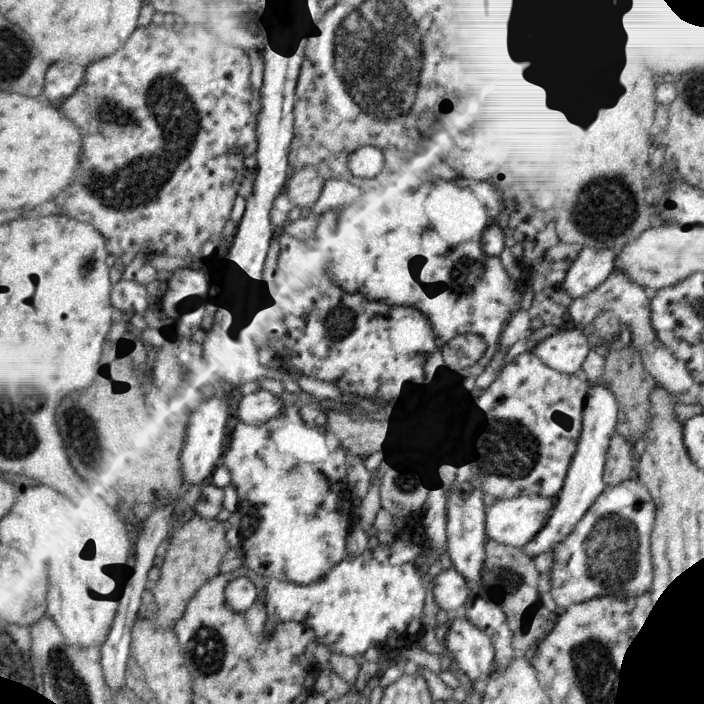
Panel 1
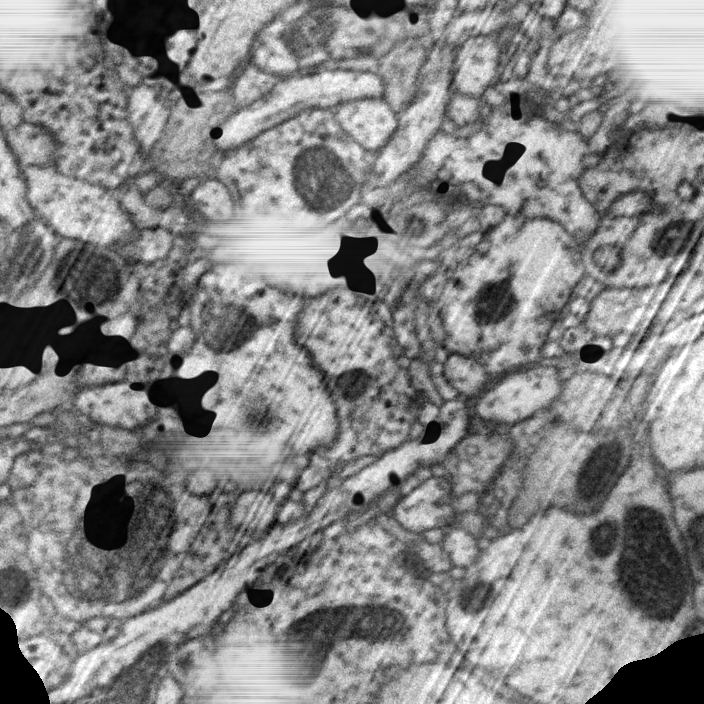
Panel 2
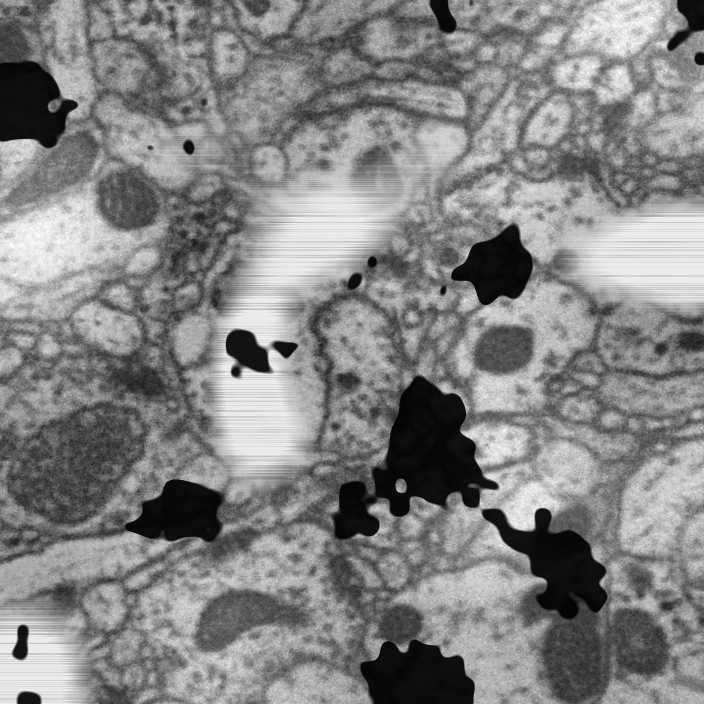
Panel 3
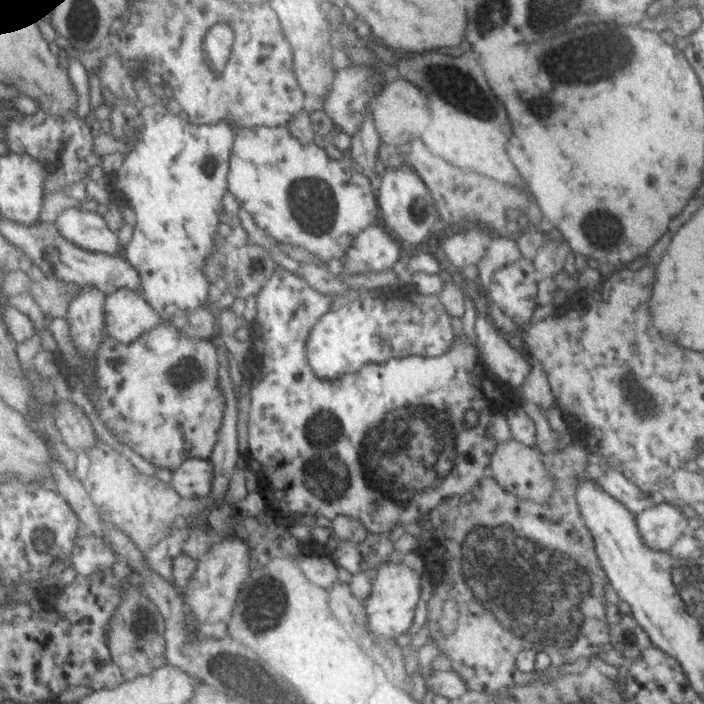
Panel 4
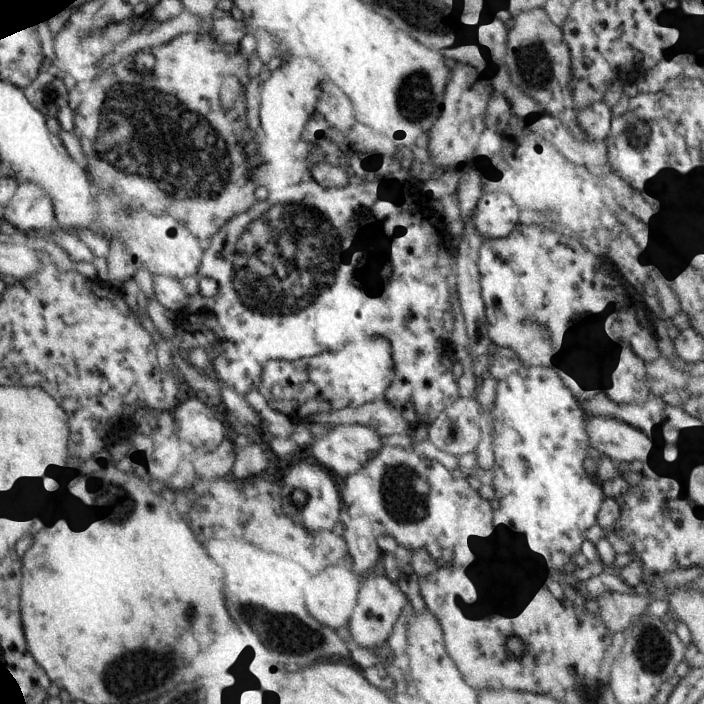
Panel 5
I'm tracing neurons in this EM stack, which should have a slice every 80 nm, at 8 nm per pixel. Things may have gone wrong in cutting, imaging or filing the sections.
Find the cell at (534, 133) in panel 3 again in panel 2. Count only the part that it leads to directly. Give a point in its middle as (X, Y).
(476, 68)

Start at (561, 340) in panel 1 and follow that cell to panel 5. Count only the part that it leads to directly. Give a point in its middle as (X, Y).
(496, 215)

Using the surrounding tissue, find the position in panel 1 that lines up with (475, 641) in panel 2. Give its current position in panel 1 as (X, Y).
(56, 236)

